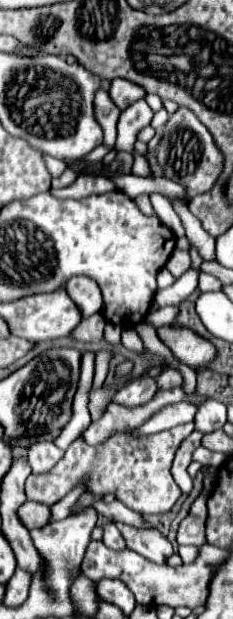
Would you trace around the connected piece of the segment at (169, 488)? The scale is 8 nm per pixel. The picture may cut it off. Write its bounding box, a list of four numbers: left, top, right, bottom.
[26,422,194,514]

